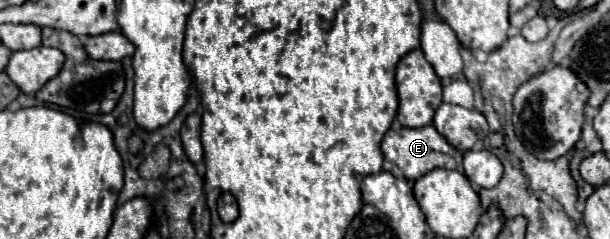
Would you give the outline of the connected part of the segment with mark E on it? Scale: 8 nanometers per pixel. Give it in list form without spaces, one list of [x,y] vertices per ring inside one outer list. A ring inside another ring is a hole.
[[[433,126],[401,128],[397,132],[389,130],[384,137],[381,143],[384,154],[382,169],[391,172],[396,178],[417,180],[435,168],[457,168],[463,158],[461,152],[457,152]]]

